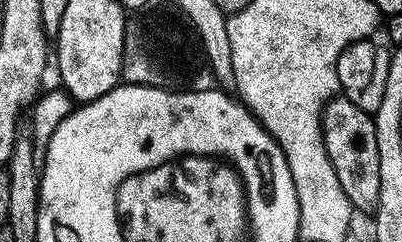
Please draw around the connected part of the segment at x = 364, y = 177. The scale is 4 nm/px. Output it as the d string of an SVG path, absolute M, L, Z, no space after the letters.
M340 93L324 107L320 124L324 130L326 153L330 157L330 165L334 165L334 173L338 173L338 185L342 185L342 193L346 193L346 197L357 212L375 212L380 182L378 181L378 136L374 133L371 114L364 112Z

